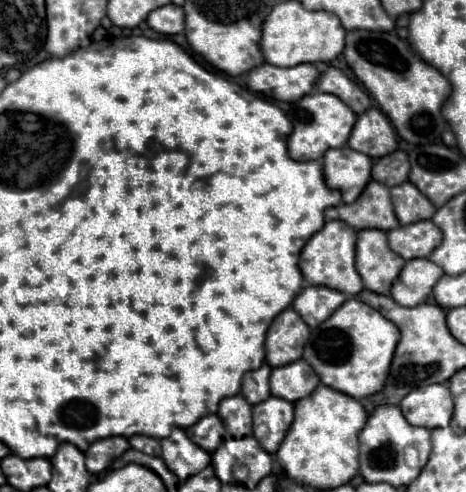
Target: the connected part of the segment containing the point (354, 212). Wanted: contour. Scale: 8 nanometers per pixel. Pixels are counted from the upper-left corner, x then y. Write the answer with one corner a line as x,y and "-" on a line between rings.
370,179
366,185
366,191
348,205
338,205
330,207
324,211
326,219
342,219
354,229
382,229
390,231
398,227
398,219
392,211
392,201
390,201
390,191
384,183
378,183

